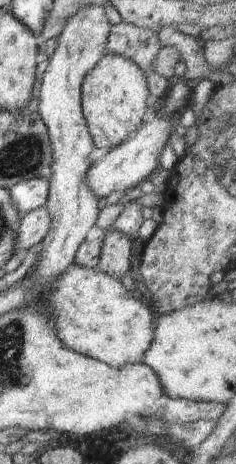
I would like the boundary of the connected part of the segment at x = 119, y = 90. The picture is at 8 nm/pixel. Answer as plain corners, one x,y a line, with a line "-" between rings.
107,53
83,78
81,106
94,147
110,148
127,140
146,121
151,110
147,106
147,80
139,66
121,54

